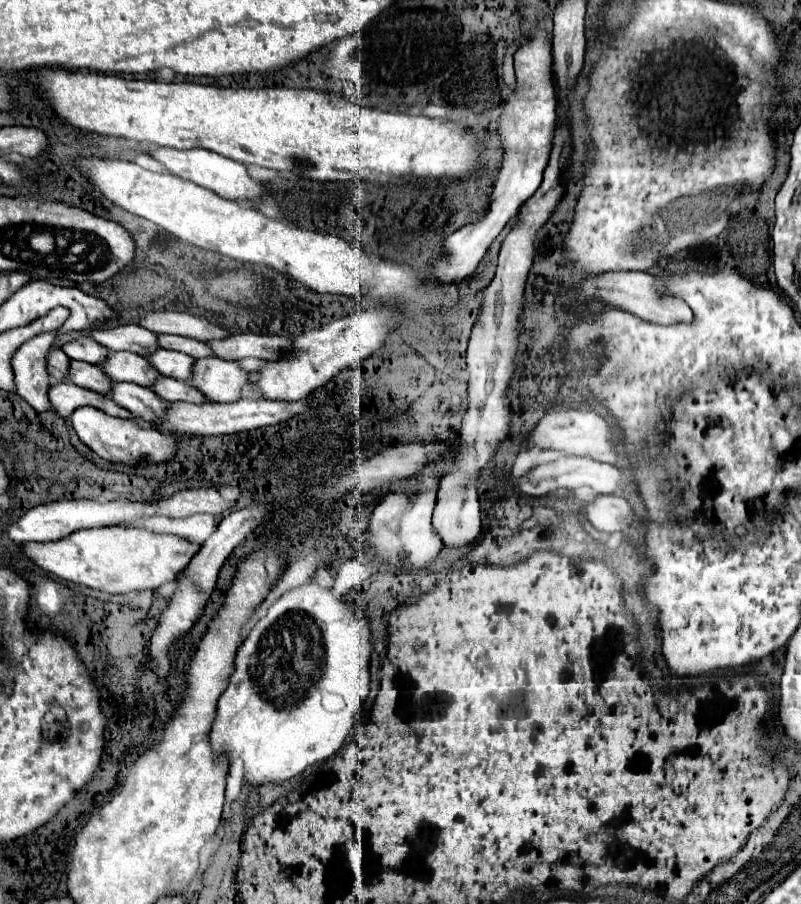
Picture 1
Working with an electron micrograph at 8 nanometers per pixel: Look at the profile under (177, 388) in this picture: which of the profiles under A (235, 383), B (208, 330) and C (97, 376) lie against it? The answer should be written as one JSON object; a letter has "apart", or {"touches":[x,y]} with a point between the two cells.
{"A":{"touches":[197,390]},"B":"apart","C":"apart"}

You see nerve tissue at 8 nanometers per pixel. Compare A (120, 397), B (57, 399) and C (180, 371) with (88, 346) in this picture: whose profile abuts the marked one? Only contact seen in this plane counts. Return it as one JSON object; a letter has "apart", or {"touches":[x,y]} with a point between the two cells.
{"A":"apart","B":"apart","C":"apart"}

